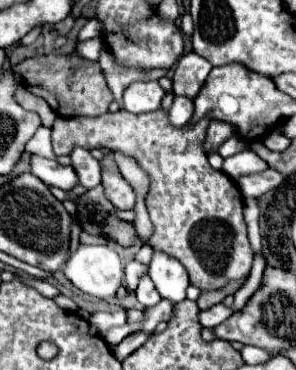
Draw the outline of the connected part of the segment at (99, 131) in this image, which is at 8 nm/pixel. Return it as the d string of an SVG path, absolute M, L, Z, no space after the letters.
M124 109L116 113L104 113L100 117L56 117L52 125L52 149L56 155L70 155L74 147L84 149L110 149L120 151L124 155L134 157L140 167L150 175L150 191L146 197L146 207L150 213L150 221L154 225L154 233L144 243L150 245L154 251L168 253L170 257L176 257L184 269L188 271L190 285L198 287L200 291L212 291L222 289L228 281L246 277L252 267L254 251L250 247L248 235L246 235L246 223L242 217L244 199L238 189L238 185L224 175L222 171L216 171L210 167L208 157L202 149L208 119L202 119L194 127L172 127L168 123L168 111L150 111L132 115Z

